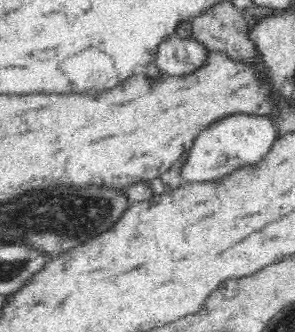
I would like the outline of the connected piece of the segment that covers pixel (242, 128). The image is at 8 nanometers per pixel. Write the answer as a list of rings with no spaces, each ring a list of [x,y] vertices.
[[[226,117],[198,134],[194,145],[186,152],[186,159],[182,161],[178,175],[185,183],[205,183],[225,177],[242,166],[256,165],[262,161],[279,136],[276,124],[266,117]]]

